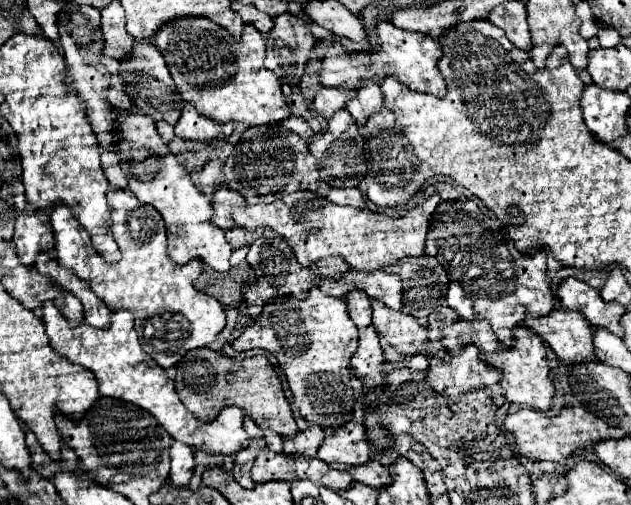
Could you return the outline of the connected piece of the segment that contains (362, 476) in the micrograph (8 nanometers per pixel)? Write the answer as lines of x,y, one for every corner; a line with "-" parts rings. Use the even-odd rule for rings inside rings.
370,459
368,463
362,463
362,465
354,465
354,467
348,467
348,465
342,465
342,463
330,463
330,467
348,471
356,481
366,483
366,485
370,485
370,487
374,487
374,489
384,487
386,483
390,483
390,475
388,475
386,467
380,465
380,463
374,461
374,459

